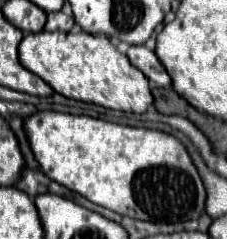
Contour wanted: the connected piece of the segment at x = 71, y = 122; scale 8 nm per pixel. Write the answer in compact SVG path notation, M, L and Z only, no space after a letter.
M43 110L27 116L23 120L23 130L43 174L59 182L61 186L81 194L93 204L147 222L185 222L205 212L207 192L203 188L203 180L191 158L187 156L185 146L171 134L149 128L121 126L89 116L61 114L53 110Z

